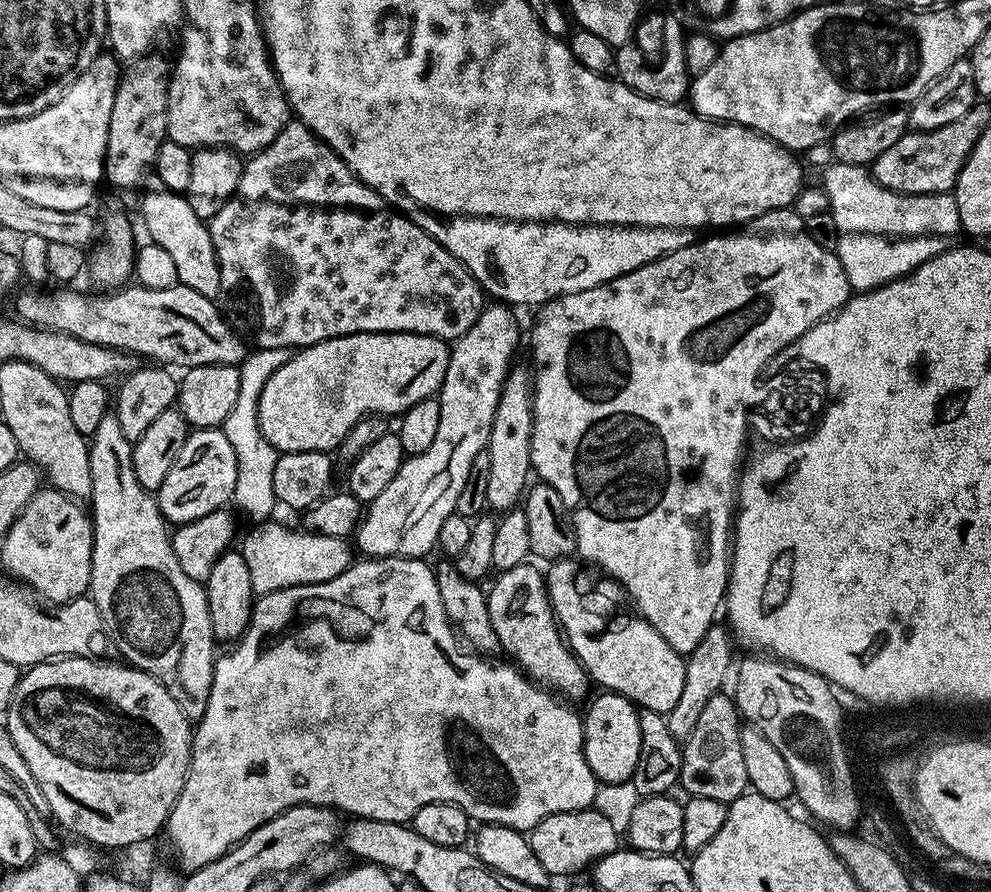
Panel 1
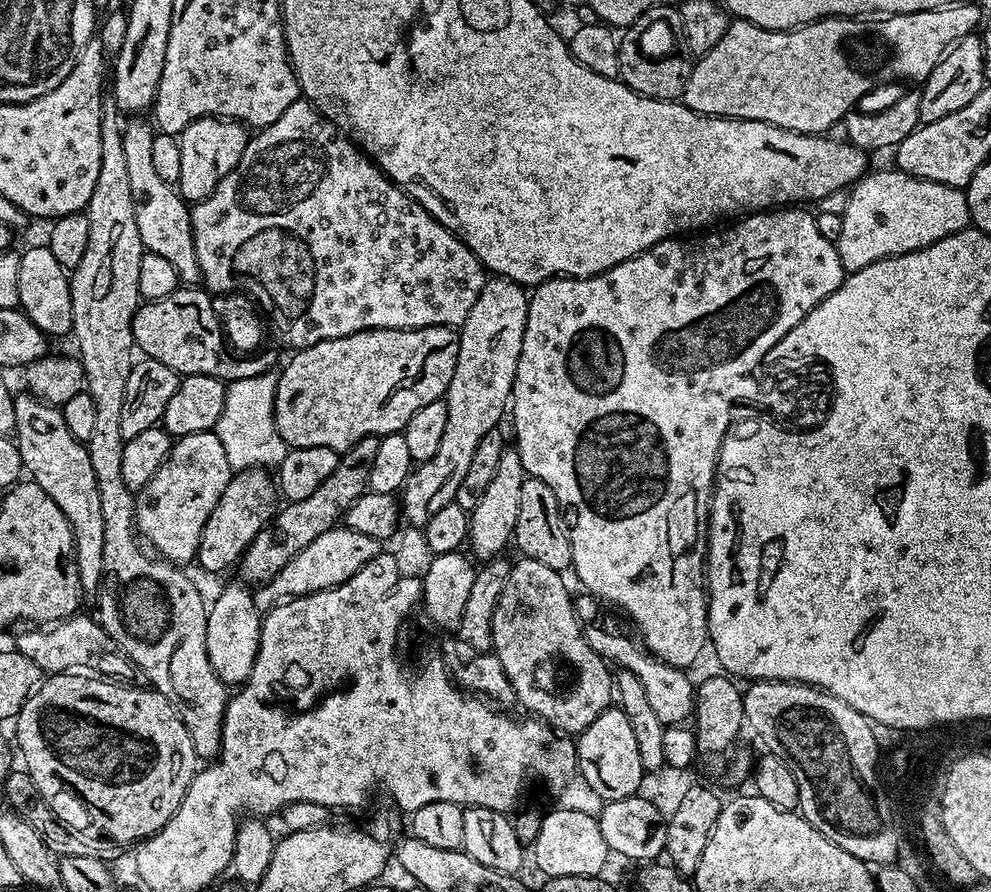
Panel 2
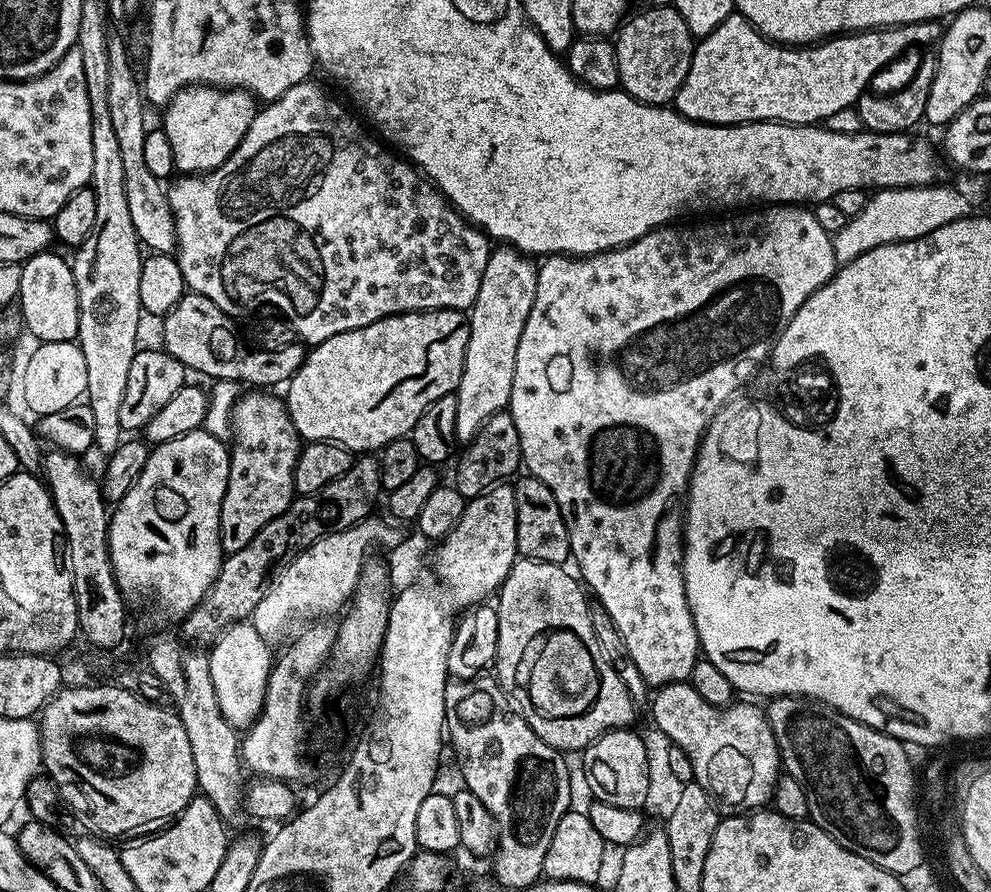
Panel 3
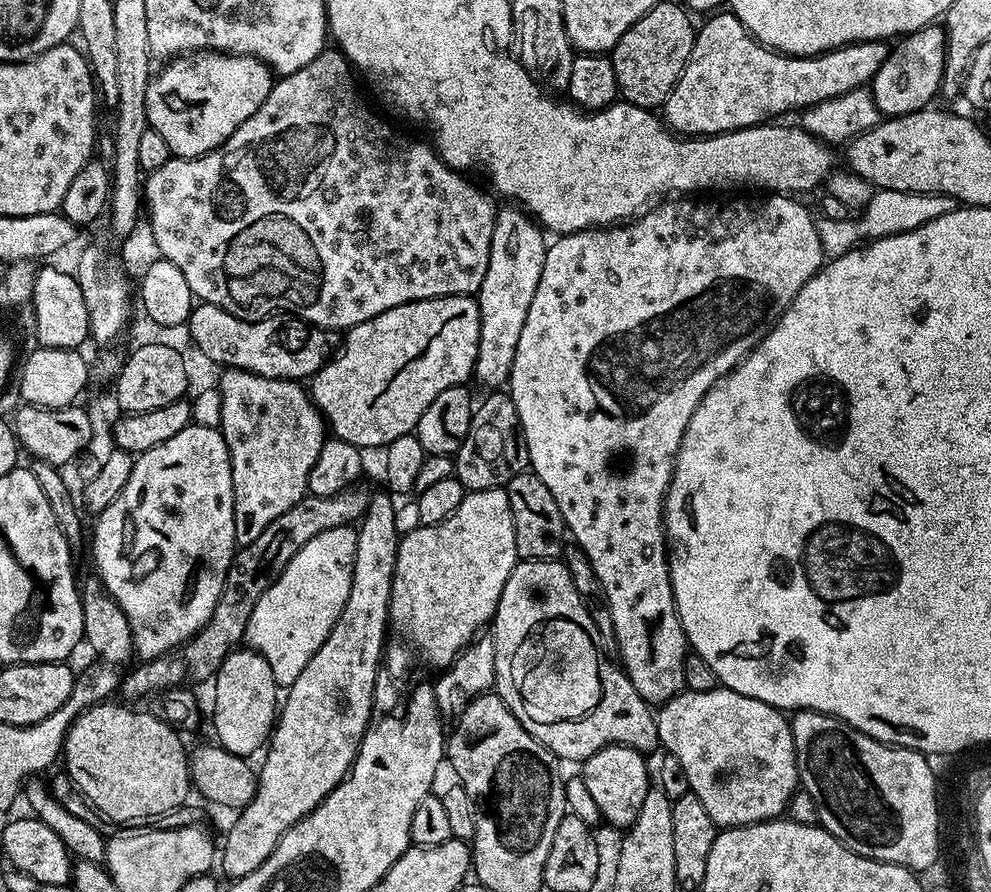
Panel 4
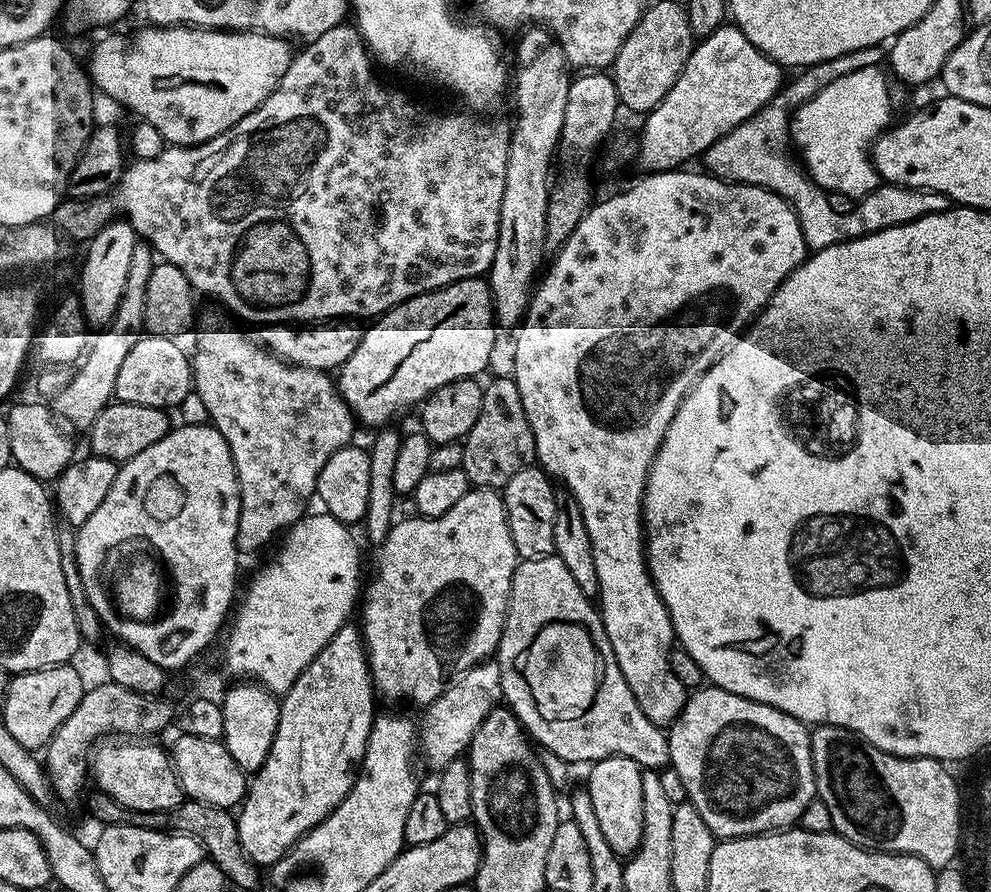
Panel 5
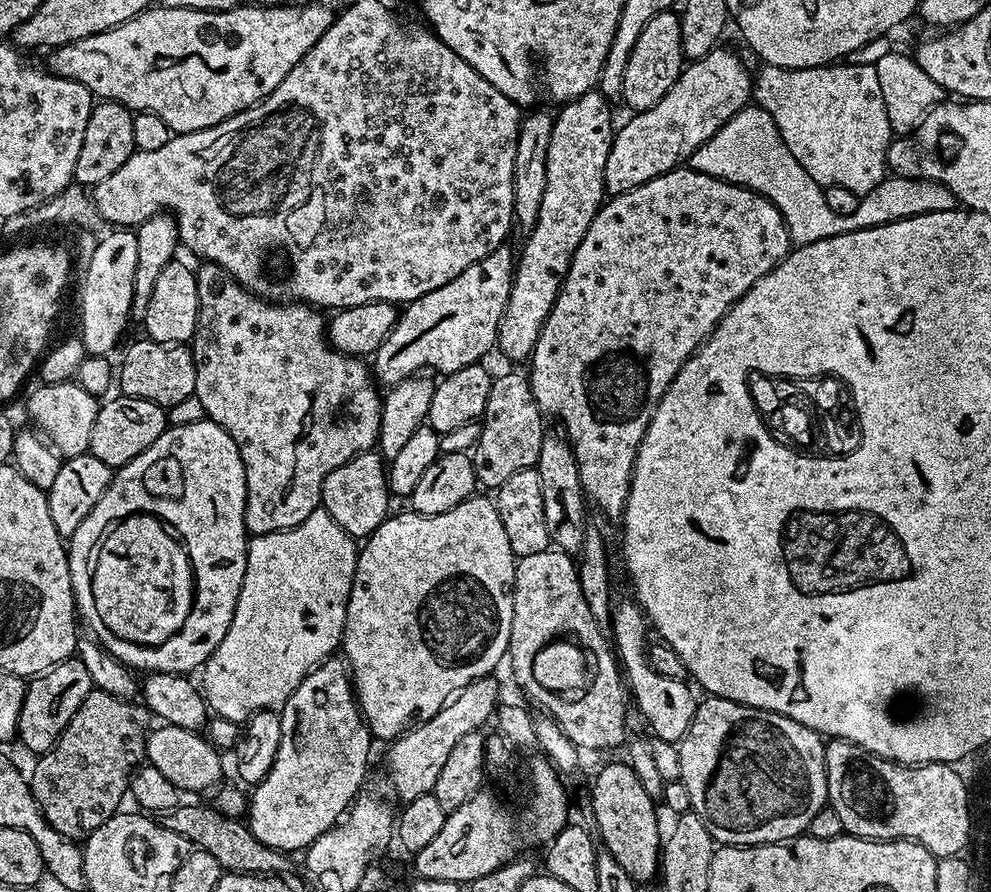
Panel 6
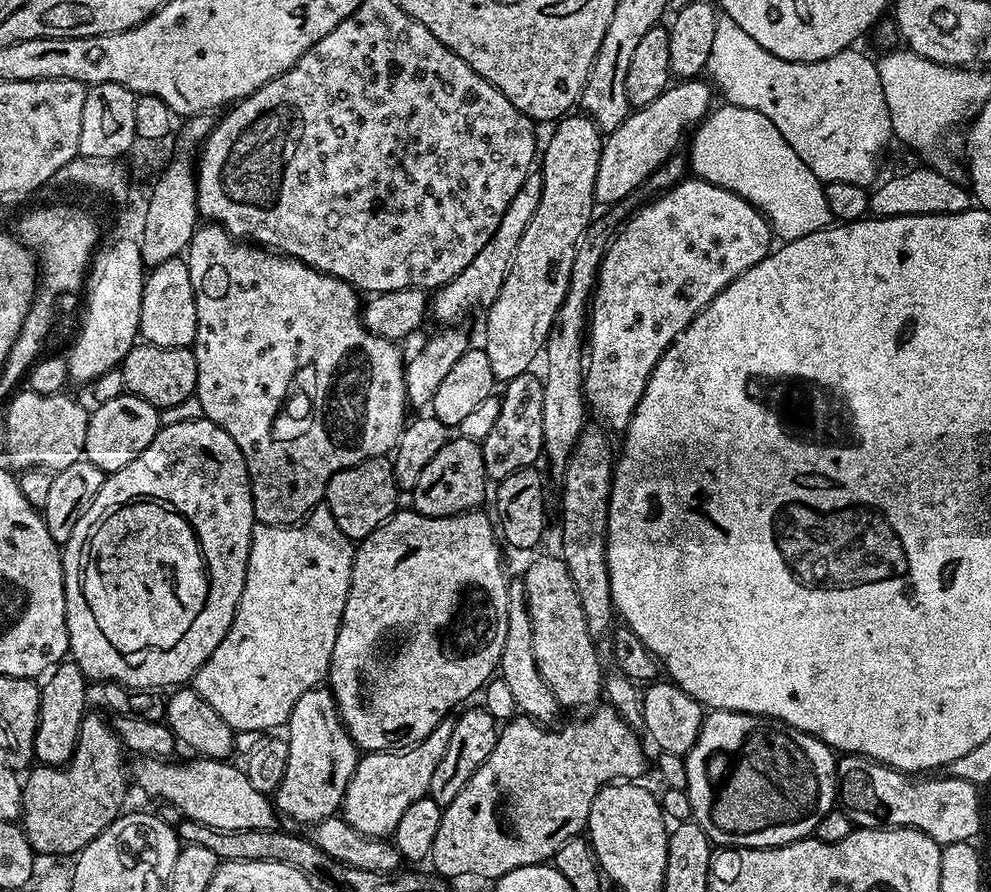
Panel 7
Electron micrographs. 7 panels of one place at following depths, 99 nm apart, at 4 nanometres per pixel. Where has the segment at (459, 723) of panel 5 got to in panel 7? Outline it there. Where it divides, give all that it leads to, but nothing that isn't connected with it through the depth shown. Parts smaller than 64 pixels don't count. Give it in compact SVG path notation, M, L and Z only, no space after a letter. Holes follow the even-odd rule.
M445 718L421 744L413 744L403 750L361 755L346 786L342 805L344 820L363 836L376 839L391 837L406 809L428 796L430 778L434 778L434 769L438 762L442 762L442 754L446 754L446 742L450 742L452 726L453 721Z

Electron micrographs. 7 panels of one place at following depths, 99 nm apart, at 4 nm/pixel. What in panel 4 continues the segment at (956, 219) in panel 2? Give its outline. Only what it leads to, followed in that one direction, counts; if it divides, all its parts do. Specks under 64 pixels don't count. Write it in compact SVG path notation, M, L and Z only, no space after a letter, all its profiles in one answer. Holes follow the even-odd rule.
M898 190L873 191L870 202L863 210L846 220L820 218L816 220L818 238L822 242L825 257L841 256L853 251L869 240L881 240L899 232L909 232L954 207L951 196L938 196L935 192L899 192Z

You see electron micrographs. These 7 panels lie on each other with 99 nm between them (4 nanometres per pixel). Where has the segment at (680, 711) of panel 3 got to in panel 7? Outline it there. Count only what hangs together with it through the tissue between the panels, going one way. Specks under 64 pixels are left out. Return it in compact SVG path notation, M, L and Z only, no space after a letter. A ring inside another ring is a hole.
M712 710L707 713L702 722L702 730L698 734L698 742L694 742L694 746L689 750L686 757L686 782L688 783L688 797L690 798L690 806L692 807L692 820L700 825L700 828L708 839L712 841L716 846L727 846L730 848L781 848L784 844L793 844L796 840L803 840L811 837L815 833L816 827L820 820L825 818L828 812L832 811L834 805L838 800L838 789L836 786L836 761L838 759L837 753L833 749L829 748L827 744L823 744L817 736L811 736L806 734L802 730L798 730L794 726L784 724L781 720L773 720L771 716L755 716L749 712L722 712L719 710Z

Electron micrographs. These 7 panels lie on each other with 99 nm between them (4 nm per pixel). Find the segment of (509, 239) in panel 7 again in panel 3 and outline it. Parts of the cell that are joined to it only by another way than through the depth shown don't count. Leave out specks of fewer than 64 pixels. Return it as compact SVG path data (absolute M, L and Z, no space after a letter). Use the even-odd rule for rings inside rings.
M435 308L429 312L403 312L397 316L382 318L378 322L370 322L370 326L346 330L342 334L334 334L334 338L326 338L326 342L315 345L305 355L302 366L292 375L286 385L288 413L291 414L292 420L296 424L296 431L300 433L301 441L329 440L331 444L340 444L353 454L376 454L392 440L405 439L418 422L418 418L431 404L438 402L438 398L451 396L455 393L458 382L462 378L462 366L466 358L466 342L469 338L467 315L458 308Z

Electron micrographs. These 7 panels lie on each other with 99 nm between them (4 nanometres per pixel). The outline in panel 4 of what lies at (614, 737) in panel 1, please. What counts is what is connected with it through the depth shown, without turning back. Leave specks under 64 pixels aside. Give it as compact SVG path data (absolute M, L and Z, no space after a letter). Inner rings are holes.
M607 744L589 760L583 761L582 768L586 787L596 801L601 817L621 830L631 828L650 789L645 753L636 752L621 744Z

